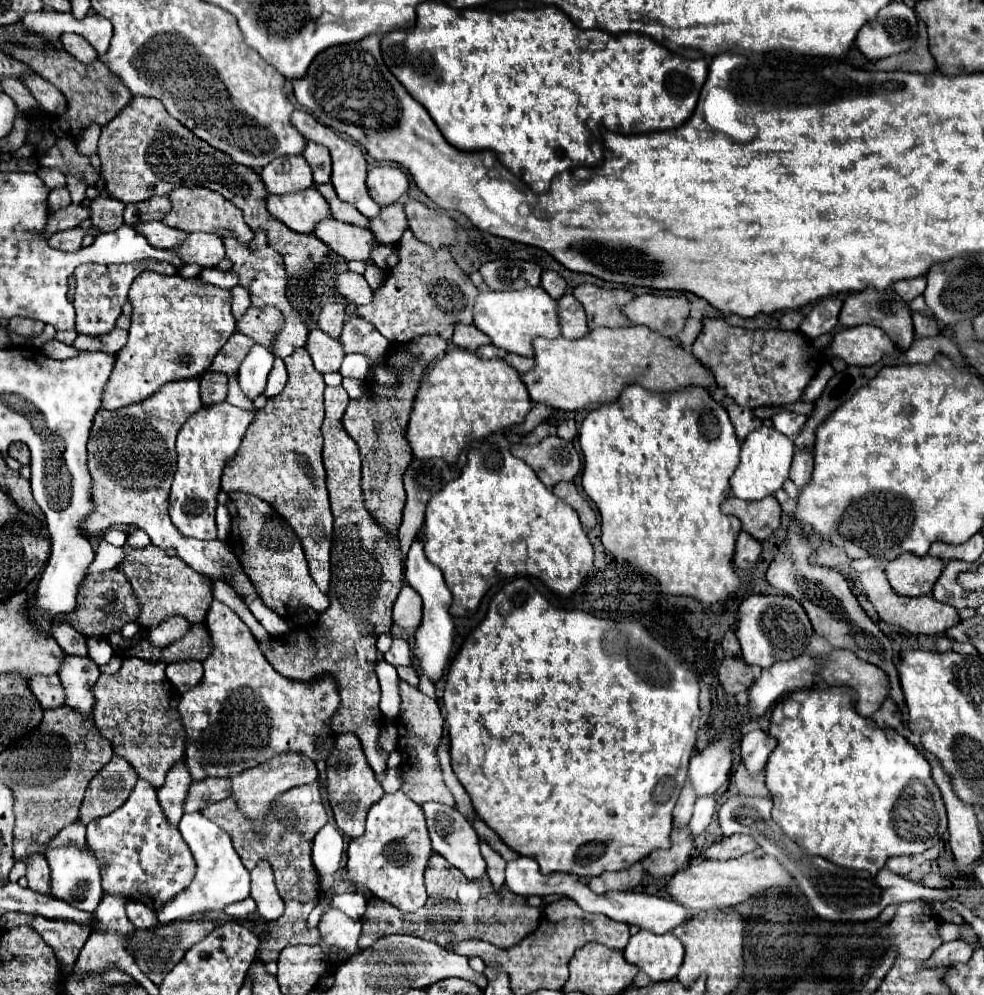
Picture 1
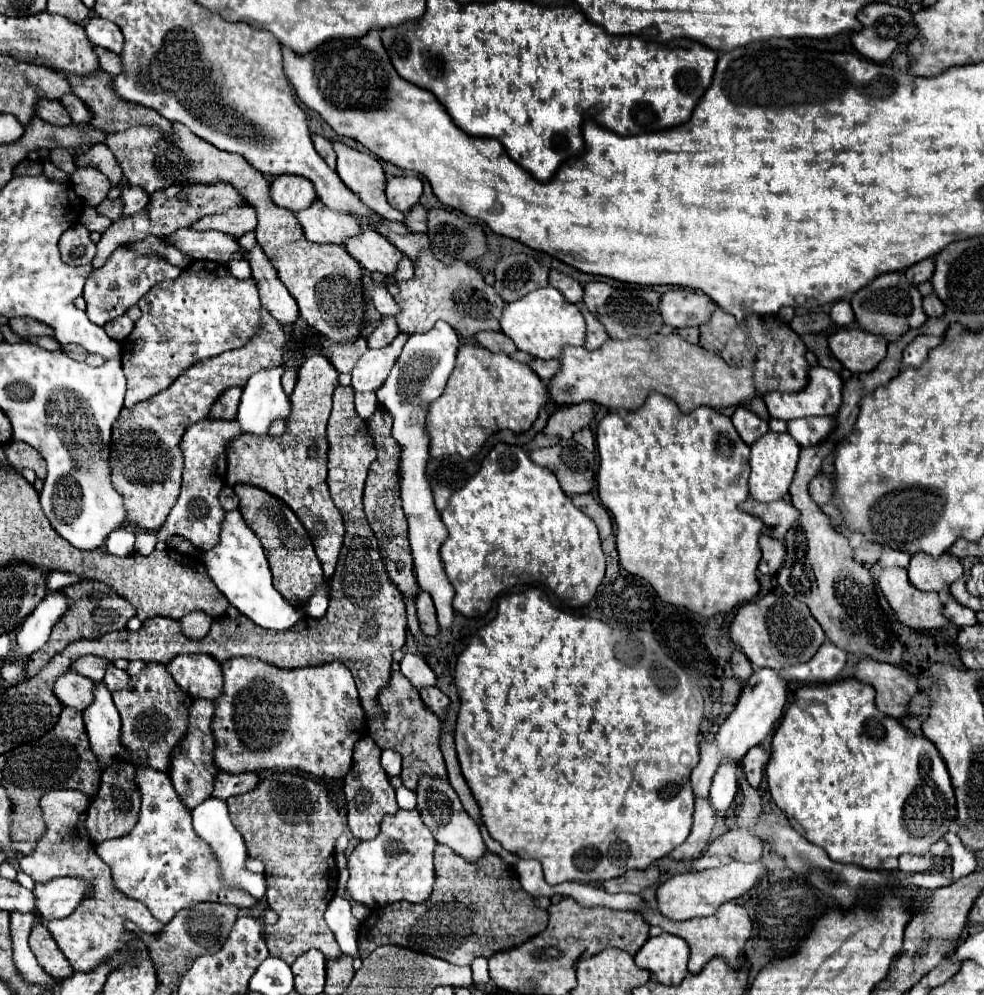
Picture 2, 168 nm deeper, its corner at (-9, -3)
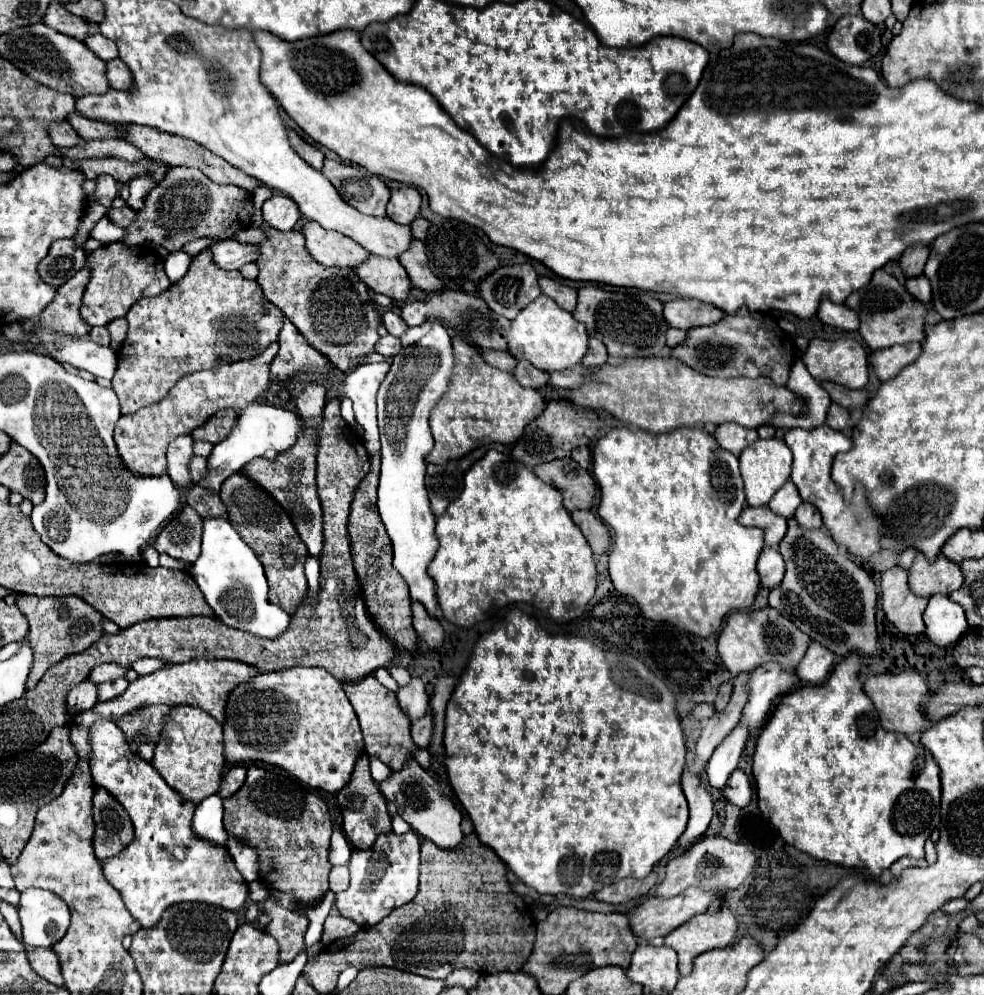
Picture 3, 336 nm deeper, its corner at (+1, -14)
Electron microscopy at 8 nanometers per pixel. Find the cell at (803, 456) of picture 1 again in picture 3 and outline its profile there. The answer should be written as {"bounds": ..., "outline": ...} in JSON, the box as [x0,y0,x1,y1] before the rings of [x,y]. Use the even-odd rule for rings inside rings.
{"bounds":[795,502,823,528],"outline":[[[803,502],[797,510],[795,510],[795,520],[803,526],[803,528],[821,528],[823,526],[823,520],[821,520],[821,514],[819,510],[809,504],[809,502]]]}

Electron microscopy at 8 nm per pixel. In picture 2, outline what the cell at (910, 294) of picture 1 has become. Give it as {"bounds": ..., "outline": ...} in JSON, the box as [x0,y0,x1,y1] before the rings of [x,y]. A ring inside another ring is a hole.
{"bounds":[905,257,935,285],"outline":[[[929,257],[929,259],[919,261],[917,265],[911,265],[909,269],[905,269],[905,277],[909,279],[909,283],[919,285],[919,283],[925,283],[931,279],[933,269],[935,269],[935,265],[933,265],[933,259]]]}

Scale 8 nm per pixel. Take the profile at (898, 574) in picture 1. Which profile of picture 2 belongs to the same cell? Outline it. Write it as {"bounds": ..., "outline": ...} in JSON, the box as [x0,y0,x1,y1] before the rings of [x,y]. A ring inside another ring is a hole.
{"bounds":[907,553,963,591],"outline":[[[917,553],[911,557],[907,567],[909,581],[921,591],[947,591],[953,581],[963,577],[963,565],[959,557],[951,557],[943,553],[941,557],[929,557],[925,553]]]}

